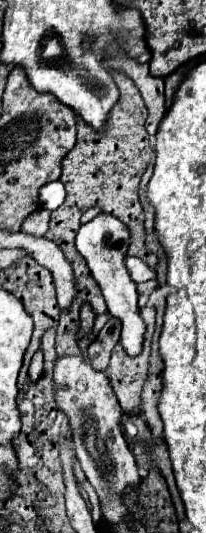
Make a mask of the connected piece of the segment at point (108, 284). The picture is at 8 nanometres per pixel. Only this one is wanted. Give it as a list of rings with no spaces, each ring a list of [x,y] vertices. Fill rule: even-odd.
[[[100,212],[88,224],[82,224],[80,230],[78,230],[78,236],[76,236],[76,248],[82,254],[82,258],[86,260],[92,278],[100,286],[102,296],[108,304],[108,312],[122,322],[120,344],[122,344],[124,352],[128,356],[138,356],[142,352],[146,324],[144,324],[144,320],[140,316],[140,310],[138,310],[136,282],[130,278],[130,274],[124,266],[128,244],[130,244],[130,232],[128,232],[126,224],[122,224],[116,216],[104,214],[104,212]]]

